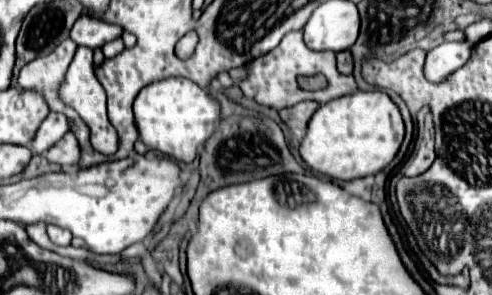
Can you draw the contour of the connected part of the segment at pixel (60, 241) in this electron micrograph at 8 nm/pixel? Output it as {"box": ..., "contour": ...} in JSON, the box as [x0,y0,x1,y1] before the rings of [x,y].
{"box":[47,224,71,246],"contour":[[[49,224],[47,226],[47,234],[49,234],[51,242],[57,244],[57,246],[69,246],[71,244],[71,232],[65,230],[65,228],[59,228],[59,226]]]}

